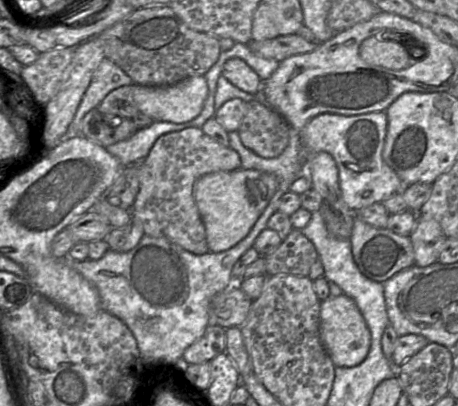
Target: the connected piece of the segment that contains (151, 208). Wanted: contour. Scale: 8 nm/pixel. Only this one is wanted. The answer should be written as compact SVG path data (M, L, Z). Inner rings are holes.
M189 127L161 135L148 156L140 163L139 191L132 207L127 210L137 218L144 234L164 238L195 255L209 252L204 223L193 197L195 182L208 173L234 171L241 168L239 154L203 132Z

